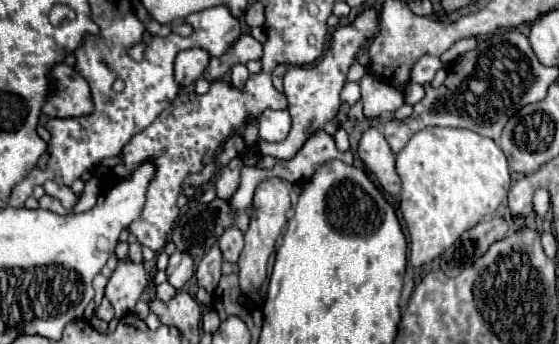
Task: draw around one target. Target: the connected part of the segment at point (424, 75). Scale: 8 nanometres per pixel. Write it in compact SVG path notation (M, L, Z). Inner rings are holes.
M421 56L415 64L413 64L413 70L411 70L411 82L415 84L427 84L433 80L435 72L441 68L441 60L437 56Z

